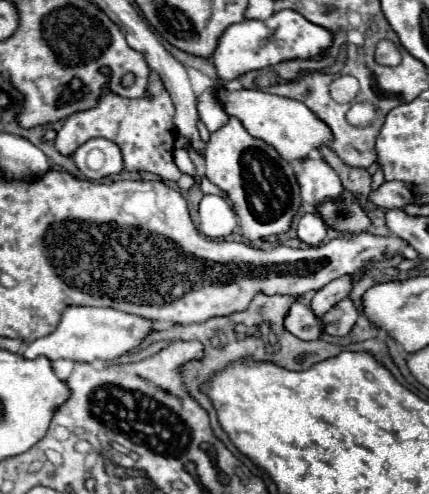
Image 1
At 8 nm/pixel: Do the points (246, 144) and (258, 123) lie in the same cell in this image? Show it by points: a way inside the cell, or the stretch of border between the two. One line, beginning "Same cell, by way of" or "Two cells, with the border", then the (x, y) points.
Two cells, with the border (229, 116), (239, 119), (252, 137), (268, 143), (268, 145), (276, 149), (282, 159), (293, 164)

